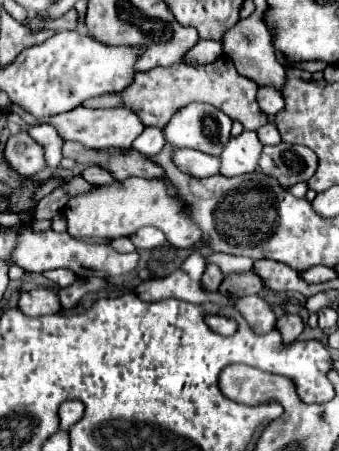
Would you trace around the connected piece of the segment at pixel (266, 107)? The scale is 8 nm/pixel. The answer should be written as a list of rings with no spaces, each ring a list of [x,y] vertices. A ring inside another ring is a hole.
[[[261,86],[259,92],[257,92],[257,100],[259,100],[259,106],[261,110],[273,118],[277,112],[281,112],[285,108],[285,102],[283,102],[283,96],[275,90],[275,88],[267,88],[267,86]]]

